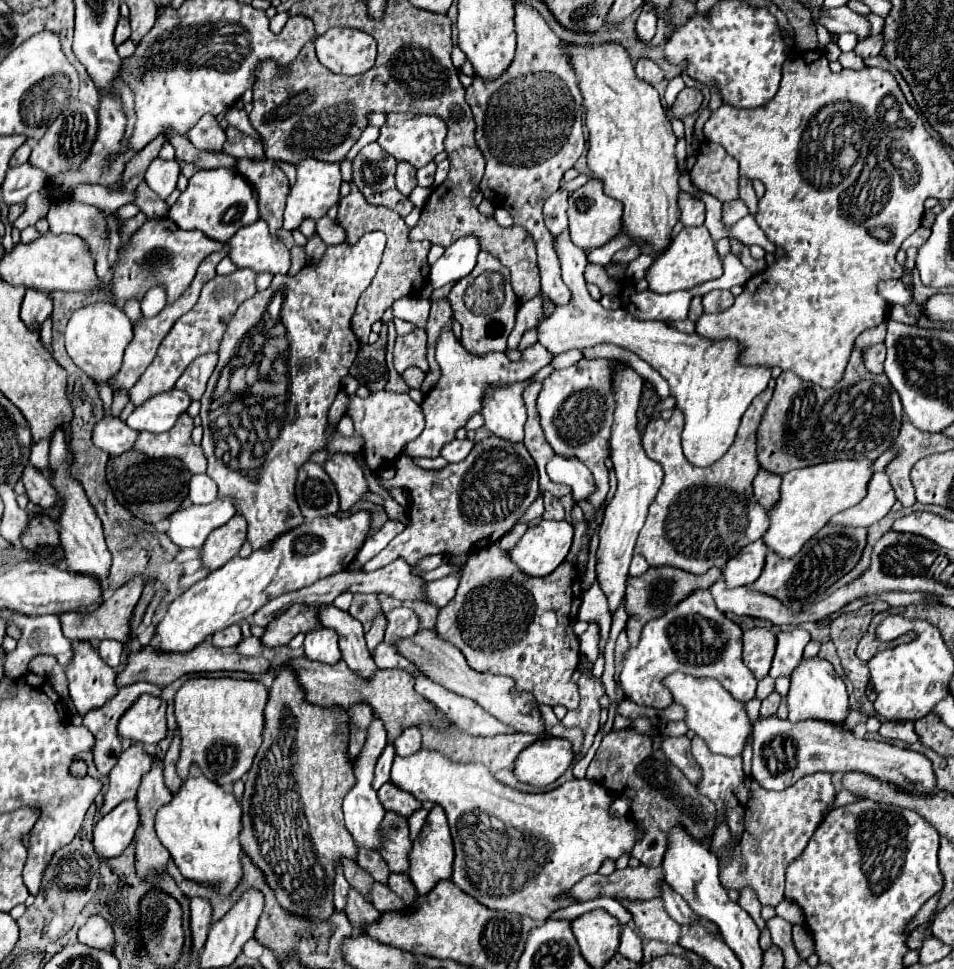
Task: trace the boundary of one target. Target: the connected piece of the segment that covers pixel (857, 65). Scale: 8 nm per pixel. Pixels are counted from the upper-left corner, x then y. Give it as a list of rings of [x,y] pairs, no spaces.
[[[840,53],[838,61],[844,69],[862,69],[864,67],[864,61],[856,53]]]

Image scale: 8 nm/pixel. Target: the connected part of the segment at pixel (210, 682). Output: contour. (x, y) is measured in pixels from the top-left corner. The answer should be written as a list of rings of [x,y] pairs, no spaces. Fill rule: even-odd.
[[[192,677],[176,693],[176,721],[182,739],[176,773],[184,781],[190,765],[198,765],[210,781],[220,787],[230,787],[250,771],[252,759],[262,745],[264,707],[268,691],[258,681],[242,679],[208,679]]]

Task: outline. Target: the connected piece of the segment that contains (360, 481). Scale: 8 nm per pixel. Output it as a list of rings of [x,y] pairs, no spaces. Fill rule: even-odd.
[[[350,453],[330,455],[324,469],[338,489],[342,511],[348,511],[352,505],[362,501],[364,493],[370,491],[364,471],[360,469],[360,465],[356,463],[356,459]]]

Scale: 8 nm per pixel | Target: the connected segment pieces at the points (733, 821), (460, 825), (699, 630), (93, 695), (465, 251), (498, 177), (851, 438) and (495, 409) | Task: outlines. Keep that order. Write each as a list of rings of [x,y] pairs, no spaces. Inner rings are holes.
[[[700,737],[692,739],[692,755],[698,761],[698,765],[702,767],[702,781],[700,781],[698,789],[718,805],[718,823],[720,823],[722,815],[728,817],[728,825],[730,825],[730,833],[732,833],[732,849],[716,851],[716,855],[720,857],[722,885],[726,889],[740,889],[744,885],[750,885],[756,889],[762,905],[776,907],[780,901],[784,901],[786,867],[802,855],[812,833],[822,823],[824,811],[828,811],[828,807],[834,803],[836,789],[832,785],[832,774],[816,772],[798,779],[792,787],[774,793],[774,791],[760,787],[752,777],[744,775],[742,757],[714,755],[714,753],[710,753],[710,749],[706,747],[706,743]]]
[[[420,749],[410,757],[394,757],[392,763],[392,779],[398,789],[414,795],[418,801],[434,801],[438,803],[448,817],[456,859],[452,883],[458,885],[464,893],[478,899],[488,909],[504,909],[520,915],[528,915],[534,921],[546,921],[554,911],[572,905],[576,899],[566,895],[582,877],[590,873],[598,873],[606,859],[616,861],[622,853],[630,853],[634,843],[642,839],[642,827],[630,817],[612,817],[610,805],[616,799],[616,793],[606,789],[604,785],[592,783],[588,779],[574,779],[558,789],[546,793],[522,793],[500,783],[486,765],[482,763],[456,763],[450,757]],[[462,841],[488,841],[484,845],[486,853],[462,853]],[[528,841],[528,859],[518,859],[518,853],[498,853],[500,843]]]
[[[708,591],[692,593],[664,617],[646,623],[638,647],[630,647],[624,657],[620,687],[638,705],[666,709],[674,703],[674,699],[668,687],[662,685],[662,679],[674,671],[682,671],[698,679],[718,679],[738,701],[754,699],[758,681],[742,663],[742,629],[716,609]]]
[[[88,641],[74,645],[74,661],[70,661],[66,673],[70,699],[82,717],[92,709],[100,709],[118,693],[114,669],[98,657],[98,651]]]
[[[462,237],[458,243],[450,245],[444,255],[430,267],[428,283],[438,289],[444,285],[454,285],[474,269],[476,255],[480,251],[476,237]]]
[[[518,3],[516,5],[516,35],[518,35],[518,49],[516,49],[516,57],[510,65],[510,69],[498,79],[498,81],[478,81],[478,77],[474,77],[474,83],[470,89],[466,89],[466,103],[470,105],[472,113],[474,113],[474,121],[476,121],[476,143],[478,143],[478,149],[484,153],[486,157],[486,173],[484,173],[484,179],[480,181],[480,191],[484,195],[484,199],[490,199],[494,201],[496,207],[504,207],[506,211],[510,211],[510,215],[514,217],[514,225],[520,225],[524,227],[532,237],[534,237],[534,243],[536,243],[536,249],[538,249],[538,269],[540,269],[540,279],[542,279],[542,293],[546,293],[556,305],[564,305],[566,301],[570,301],[570,291],[566,287],[566,283],[562,281],[560,277],[560,261],[556,257],[556,251],[552,247],[554,243],[554,237],[550,237],[550,231],[546,229],[544,225],[544,219],[542,219],[542,207],[546,203],[546,199],[560,187],[560,179],[562,175],[578,161],[578,157],[582,155],[584,151],[584,129],[582,129],[582,95],[580,95],[580,89],[578,89],[578,79],[576,79],[576,73],[572,69],[572,63],[570,63],[570,55],[564,51],[564,41],[558,39],[552,29],[546,25],[546,21],[540,17],[538,11],[534,11],[532,7],[524,5],[524,3]]]
[[[880,323],[858,337],[858,349],[852,351],[844,379],[834,389],[822,389],[808,381],[804,383],[788,371],[778,377],[774,397],[758,429],[758,461],[762,469],[784,475],[792,469],[836,459],[866,457],[874,461],[894,443],[906,419],[902,403],[886,375],[872,375],[864,367],[862,357],[862,351],[882,343],[884,335],[886,323]]]
[[[528,381],[518,385],[506,385],[502,389],[488,389],[484,401],[484,425],[492,435],[520,443],[524,439],[524,423],[526,423],[526,407],[522,401],[522,389]]]

